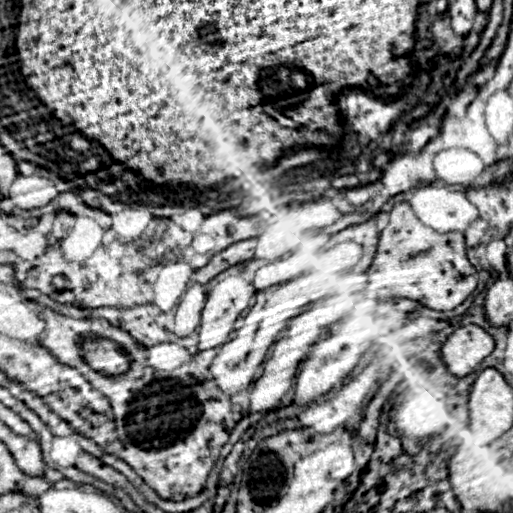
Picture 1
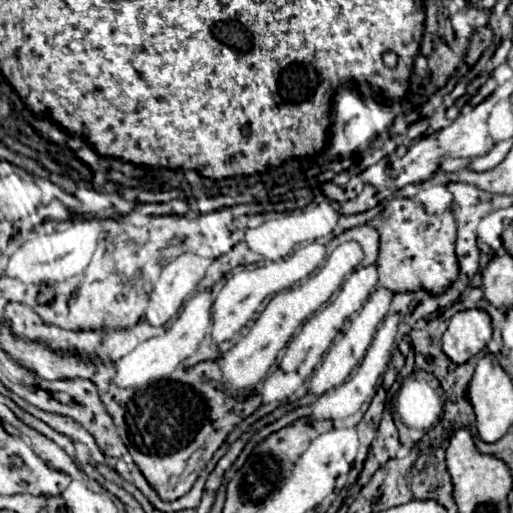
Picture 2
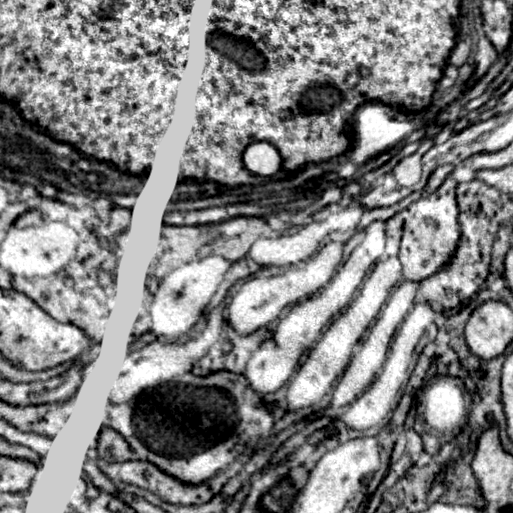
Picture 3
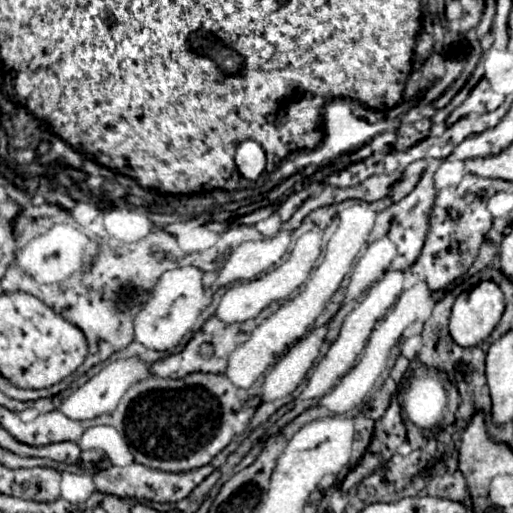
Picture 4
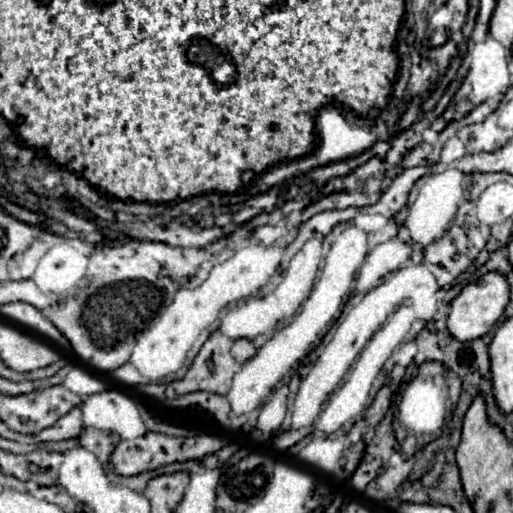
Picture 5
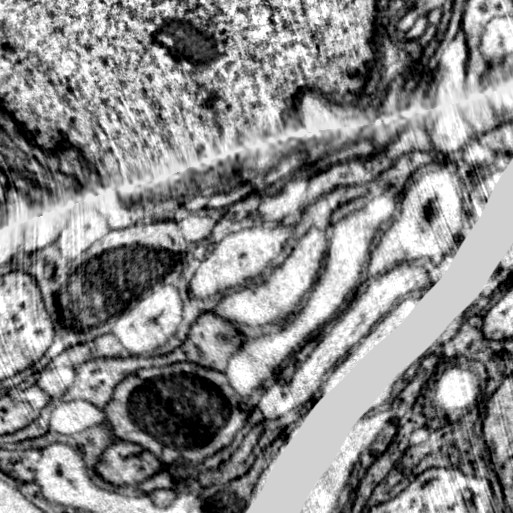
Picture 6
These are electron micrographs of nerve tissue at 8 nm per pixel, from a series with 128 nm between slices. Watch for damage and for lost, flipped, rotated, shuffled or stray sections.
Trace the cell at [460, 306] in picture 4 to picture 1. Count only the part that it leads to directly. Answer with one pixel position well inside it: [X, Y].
[472, 345]

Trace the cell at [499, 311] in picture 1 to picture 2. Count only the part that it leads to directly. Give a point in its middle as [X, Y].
[499, 278]

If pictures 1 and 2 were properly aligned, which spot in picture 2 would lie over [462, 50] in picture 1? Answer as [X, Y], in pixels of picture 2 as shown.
[470, 63]

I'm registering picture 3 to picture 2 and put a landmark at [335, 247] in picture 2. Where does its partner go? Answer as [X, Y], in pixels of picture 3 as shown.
[357, 247]

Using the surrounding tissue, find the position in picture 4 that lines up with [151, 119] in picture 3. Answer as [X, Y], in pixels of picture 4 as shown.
[167, 128]

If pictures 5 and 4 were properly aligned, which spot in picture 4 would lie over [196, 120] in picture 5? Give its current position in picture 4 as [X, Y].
[205, 117]

